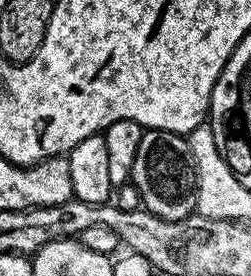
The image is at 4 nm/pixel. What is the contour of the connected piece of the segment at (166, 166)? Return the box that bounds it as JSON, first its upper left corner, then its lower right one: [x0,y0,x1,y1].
[129,129,198,221]

